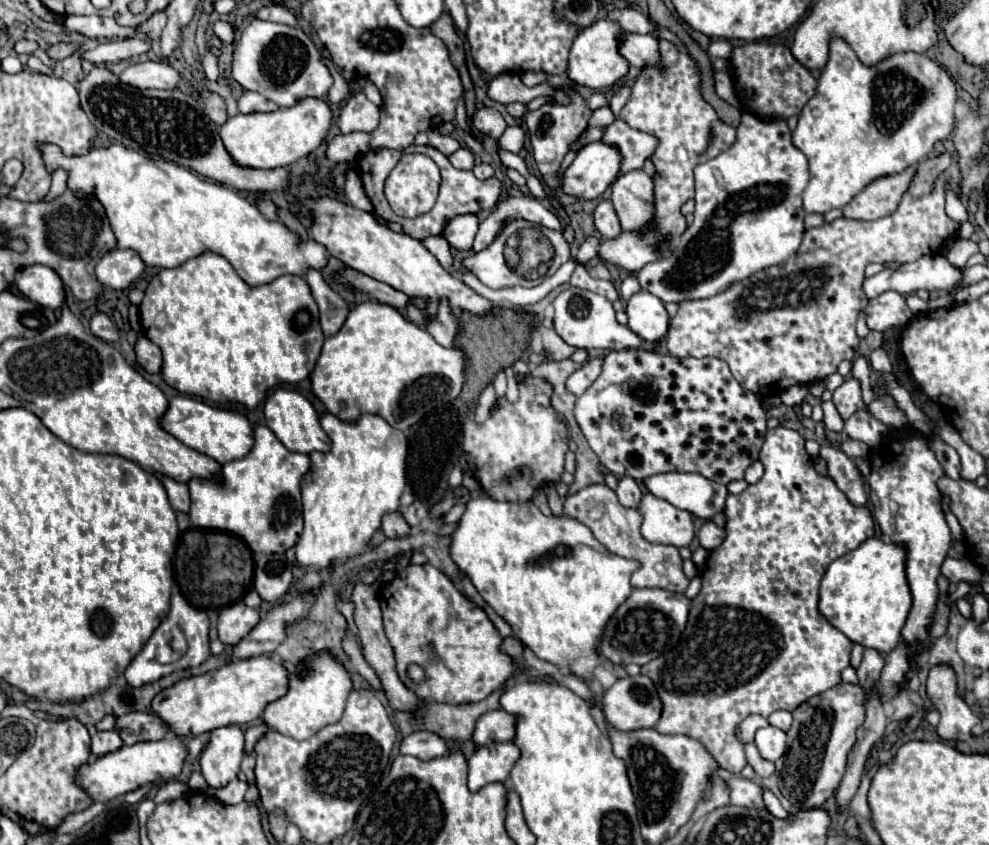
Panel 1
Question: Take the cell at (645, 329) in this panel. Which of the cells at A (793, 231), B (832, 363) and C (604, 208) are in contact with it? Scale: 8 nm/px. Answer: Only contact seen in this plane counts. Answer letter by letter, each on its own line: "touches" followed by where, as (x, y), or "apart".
A: touches (654, 295)
B: touches (667, 330)
C: apart

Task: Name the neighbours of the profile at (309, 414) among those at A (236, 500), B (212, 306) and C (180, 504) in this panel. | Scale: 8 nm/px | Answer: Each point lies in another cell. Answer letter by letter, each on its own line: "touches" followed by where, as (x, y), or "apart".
A: touches (283, 443)
B: touches (270, 393)
C: apart

